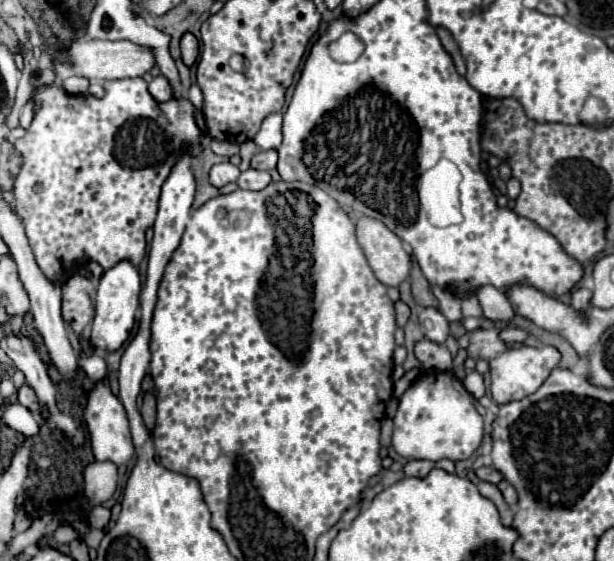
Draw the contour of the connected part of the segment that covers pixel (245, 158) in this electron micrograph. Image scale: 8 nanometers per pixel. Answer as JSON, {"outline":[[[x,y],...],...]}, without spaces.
{"outline":[[[247,140],[247,142],[241,144],[241,164],[239,164],[241,170],[247,170],[247,168],[249,168],[249,162],[251,162],[251,158],[253,158],[253,154],[255,154],[257,150],[259,150],[259,148],[257,148],[257,144],[255,144],[253,140]]]}

